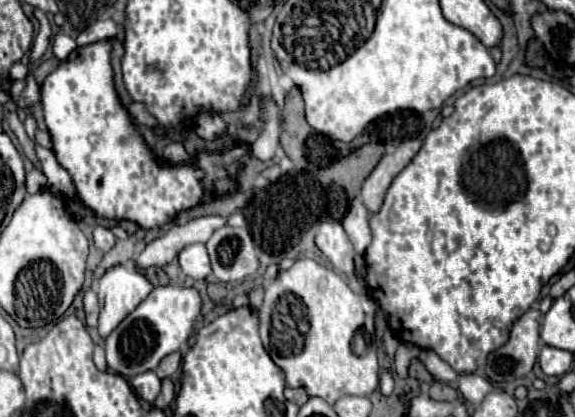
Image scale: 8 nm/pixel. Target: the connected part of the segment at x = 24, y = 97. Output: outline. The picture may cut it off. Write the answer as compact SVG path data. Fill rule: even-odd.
M32 76L26 78L26 88L20 94L20 98L16 100L20 108L30 108L32 104L36 104L40 100L40 86L36 84L36 80Z

